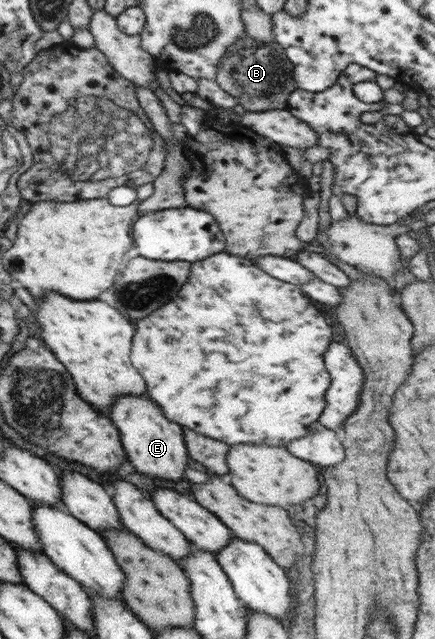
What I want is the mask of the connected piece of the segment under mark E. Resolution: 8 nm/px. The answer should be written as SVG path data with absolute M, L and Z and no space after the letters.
M118 395L110 408L110 420L114 422L121 436L121 443L127 459L138 472L151 477L178 482L185 476L185 470L192 460L187 453L183 427L165 418L160 406L140 396Z

